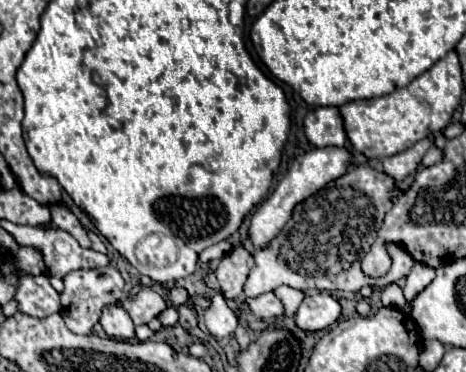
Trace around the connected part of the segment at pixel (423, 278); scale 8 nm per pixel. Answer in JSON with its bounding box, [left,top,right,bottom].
[403,263,435,313]

